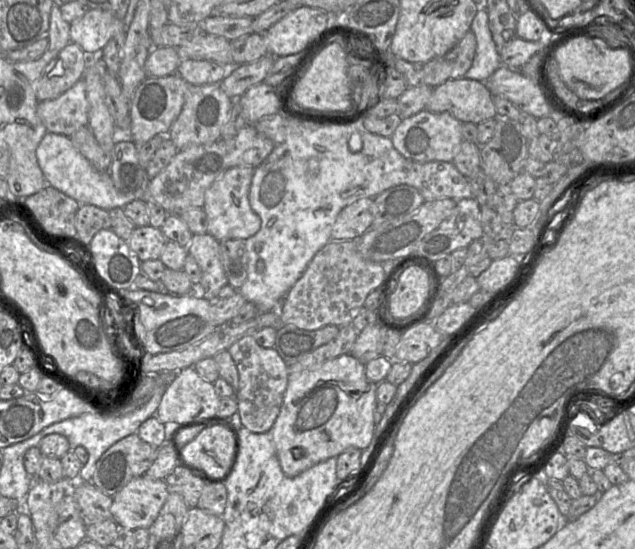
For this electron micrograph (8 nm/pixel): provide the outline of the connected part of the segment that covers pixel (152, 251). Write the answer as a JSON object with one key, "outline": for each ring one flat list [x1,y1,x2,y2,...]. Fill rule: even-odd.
{"outline":[[150,225,143,227,135,226,127,243,139,260,143,262,160,259,167,239,161,229]]}

